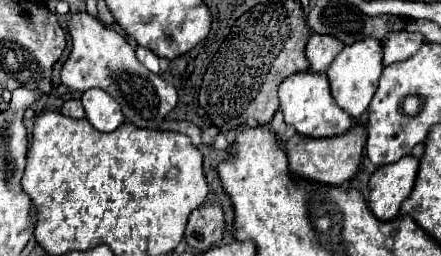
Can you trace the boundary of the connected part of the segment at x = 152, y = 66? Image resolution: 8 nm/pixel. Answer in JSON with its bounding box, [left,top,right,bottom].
[135,46,159,74]

